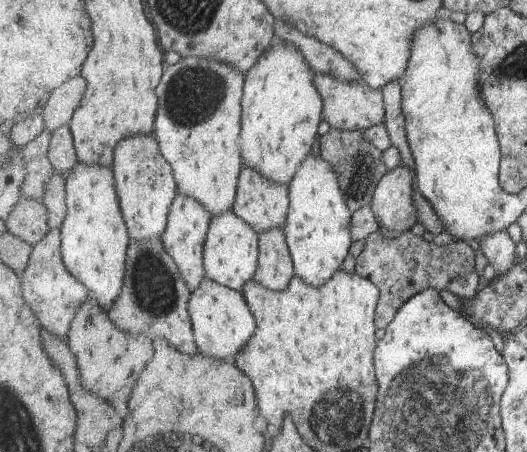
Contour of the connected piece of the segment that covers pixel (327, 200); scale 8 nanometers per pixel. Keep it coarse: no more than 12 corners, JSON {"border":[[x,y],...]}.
{"border":[[310,154],[284,226],[294,269],[323,286],[353,246],[333,165]]}

